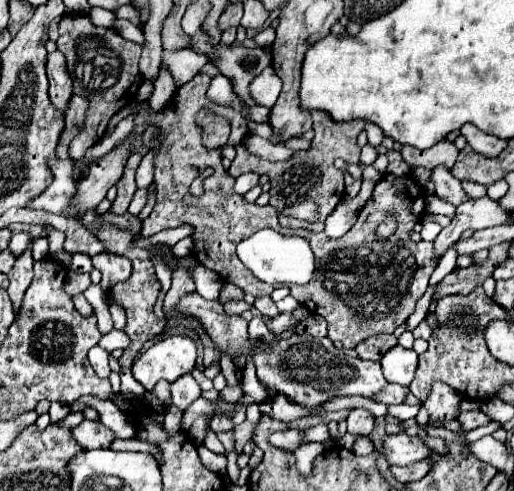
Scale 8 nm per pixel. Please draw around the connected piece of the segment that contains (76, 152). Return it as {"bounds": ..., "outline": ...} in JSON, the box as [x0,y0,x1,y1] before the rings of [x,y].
{"bounds":[56,16,142,160],"outline":[[[64,16],[60,22],[60,38],[56,40],[56,46],[68,60],[68,72],[74,80],[74,94],[86,96],[90,102],[84,126],[80,134],[70,142],[68,156],[72,160],[78,160],[92,144],[104,136],[108,120],[134,100],[136,90],[142,84],[142,76],[138,72],[138,56],[142,54],[142,46],[124,40],[114,28],[94,26],[88,16]]]}

